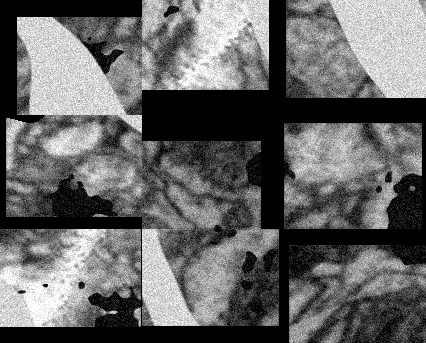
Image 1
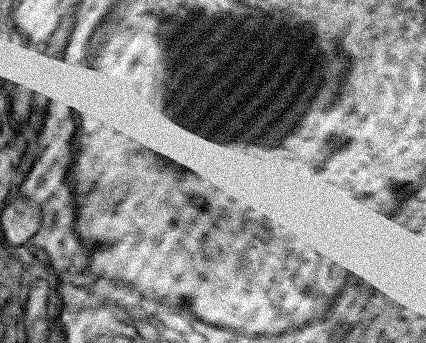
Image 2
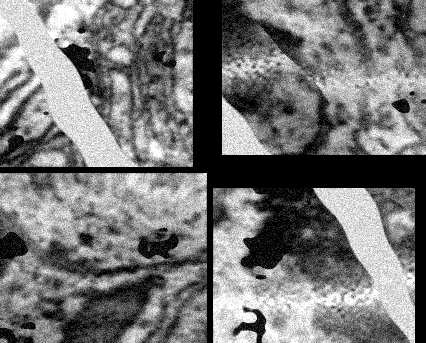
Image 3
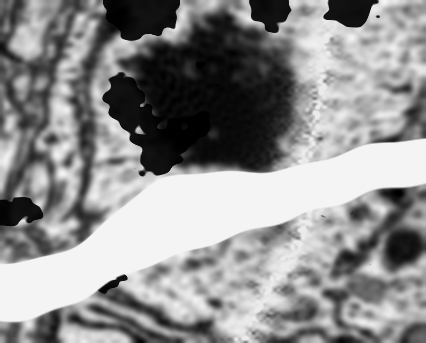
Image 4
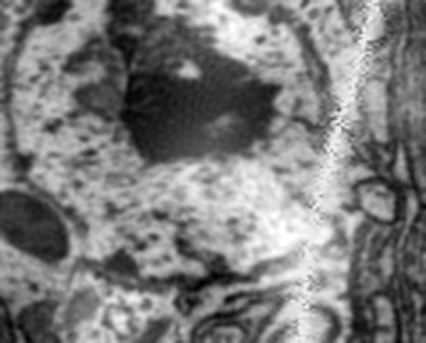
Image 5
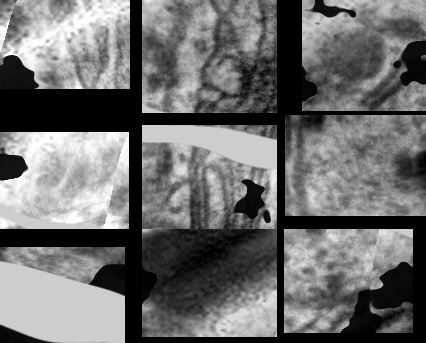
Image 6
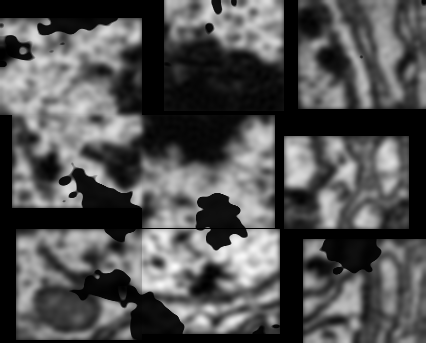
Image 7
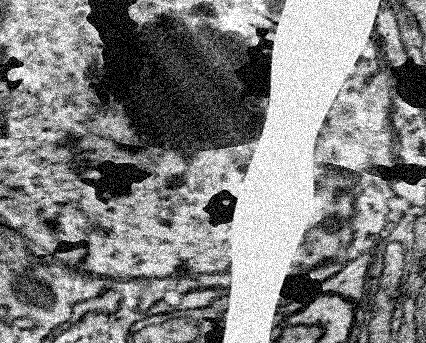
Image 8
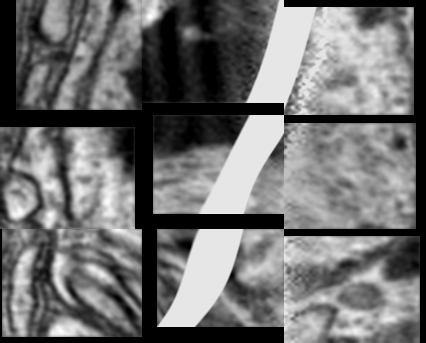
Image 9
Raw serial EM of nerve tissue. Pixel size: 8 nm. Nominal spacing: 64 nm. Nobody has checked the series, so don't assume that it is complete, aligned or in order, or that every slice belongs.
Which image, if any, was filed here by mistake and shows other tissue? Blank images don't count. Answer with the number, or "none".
1

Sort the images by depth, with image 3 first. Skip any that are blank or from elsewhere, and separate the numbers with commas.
3, 5, 9, 4, 2, 8, 6, 7

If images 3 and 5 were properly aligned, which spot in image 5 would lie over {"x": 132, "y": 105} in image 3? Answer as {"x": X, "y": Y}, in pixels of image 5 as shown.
{"x": 400, "y": 336}

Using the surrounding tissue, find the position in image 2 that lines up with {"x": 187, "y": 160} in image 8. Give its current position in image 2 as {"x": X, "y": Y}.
{"x": 184, "y": 178}

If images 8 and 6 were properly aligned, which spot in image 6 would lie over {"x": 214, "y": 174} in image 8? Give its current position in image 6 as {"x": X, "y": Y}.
{"x": 97, "y": 171}

